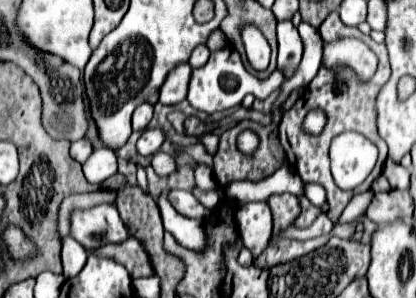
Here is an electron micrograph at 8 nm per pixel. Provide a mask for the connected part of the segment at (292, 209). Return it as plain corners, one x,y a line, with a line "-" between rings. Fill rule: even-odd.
274,194
268,198
268,204
272,206
274,214
274,236
272,242
276,244
280,238
280,232
294,224
294,220
300,216
300,200
294,194

